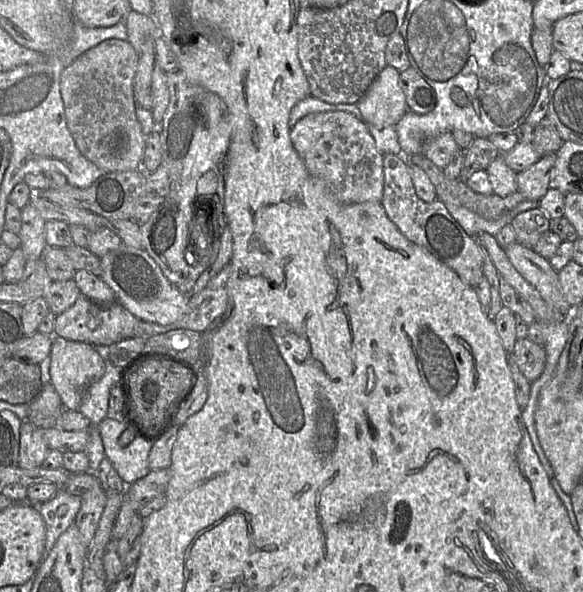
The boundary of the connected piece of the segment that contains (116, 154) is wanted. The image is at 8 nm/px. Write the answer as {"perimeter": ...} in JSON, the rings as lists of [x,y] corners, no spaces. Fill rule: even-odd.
{"perimeter":[[[109,39],[80,54],[60,75],[60,92],[68,129],[80,153],[107,173],[141,169],[144,134],[137,119],[134,77],[138,53],[128,40]]]}

